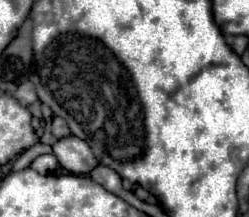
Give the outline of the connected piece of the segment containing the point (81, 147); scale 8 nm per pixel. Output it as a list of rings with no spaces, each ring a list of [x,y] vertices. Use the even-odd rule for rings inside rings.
[[[76,136],[60,138],[52,148],[58,162],[74,174],[88,174],[94,166],[98,166],[98,160],[90,152],[90,146]]]

